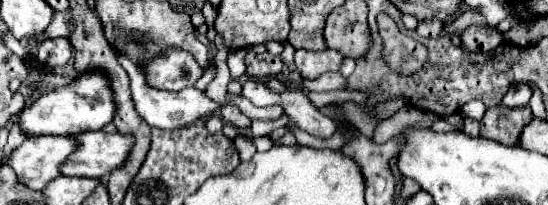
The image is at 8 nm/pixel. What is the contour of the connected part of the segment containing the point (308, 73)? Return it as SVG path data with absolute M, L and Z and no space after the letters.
M328 48L324 52L308 52L308 50L296 50L294 54L294 64L300 72L302 78L308 78L308 80L314 80L318 78L320 74L328 72L328 70L340 70L342 66L342 58L336 50Z

